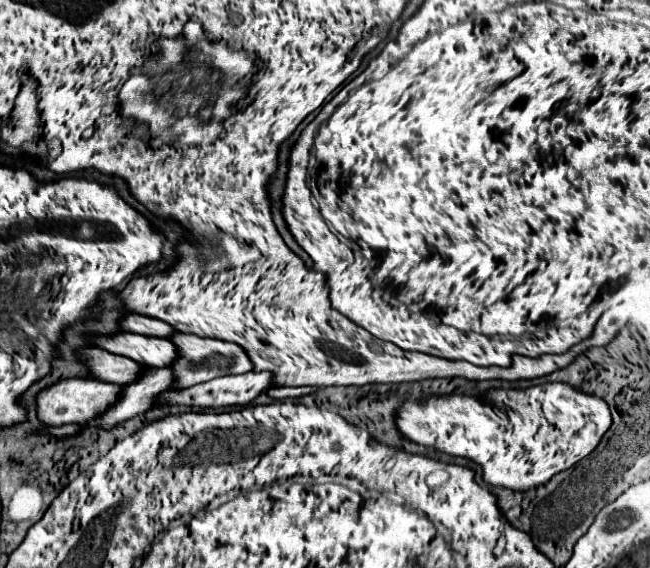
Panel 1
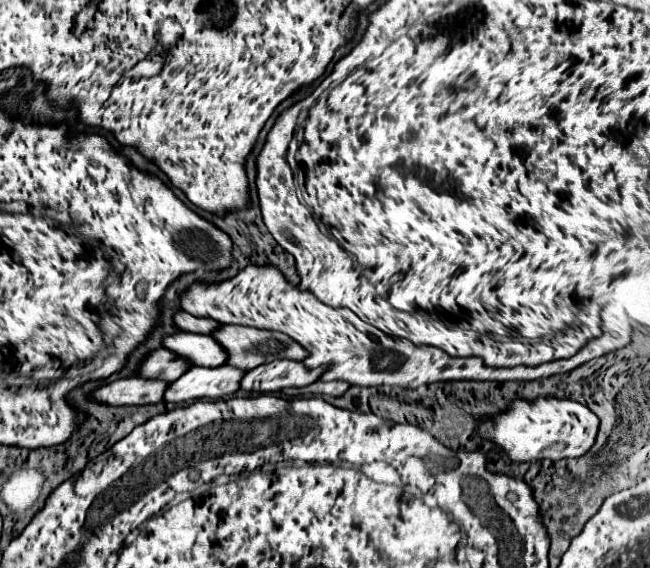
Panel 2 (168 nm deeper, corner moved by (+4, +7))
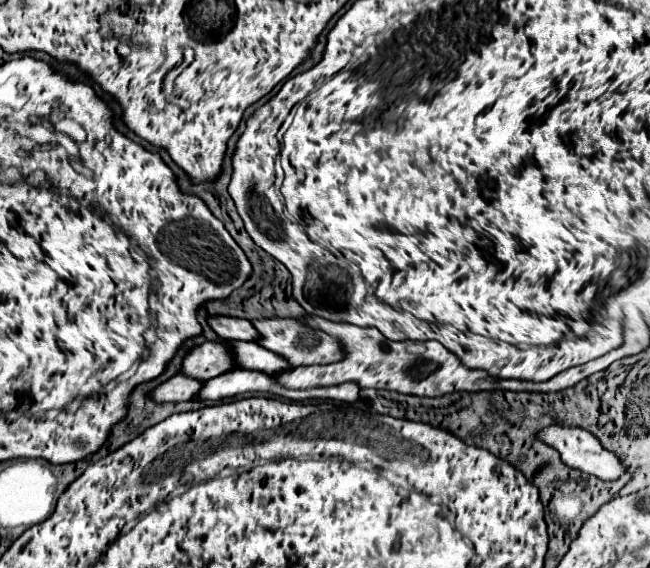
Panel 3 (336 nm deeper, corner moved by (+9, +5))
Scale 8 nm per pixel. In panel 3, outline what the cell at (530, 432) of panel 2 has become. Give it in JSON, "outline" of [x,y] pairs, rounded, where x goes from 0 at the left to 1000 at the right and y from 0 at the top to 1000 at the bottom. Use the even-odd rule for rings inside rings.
{"outline":[[[849,748],[831,762],[831,773],[840,783],[855,787],[874,822],[923,840],[926,847],[948,847],[963,829],[948,798],[932,794],[923,776],[902,755]]]}

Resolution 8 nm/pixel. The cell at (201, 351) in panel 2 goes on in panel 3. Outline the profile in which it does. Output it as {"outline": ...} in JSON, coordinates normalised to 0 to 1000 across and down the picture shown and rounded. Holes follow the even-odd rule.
{"outline":[[[357,600],[357,621],[363,621],[363,639],[375,650],[394,650],[406,653],[412,660],[446,653],[449,643],[440,632],[431,632],[431,625],[412,618],[409,611],[400,611],[397,604],[375,604],[375,600]]]}

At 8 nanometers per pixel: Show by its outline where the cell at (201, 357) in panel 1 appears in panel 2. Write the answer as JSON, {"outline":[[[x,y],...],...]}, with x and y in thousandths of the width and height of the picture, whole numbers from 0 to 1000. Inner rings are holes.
{"outline":[[[346,572],[325,586],[346,614],[352,614],[352,636],[346,643],[365,650],[389,650],[395,643],[423,632],[457,632],[469,629],[469,618],[435,586],[414,586],[389,576]]]}

